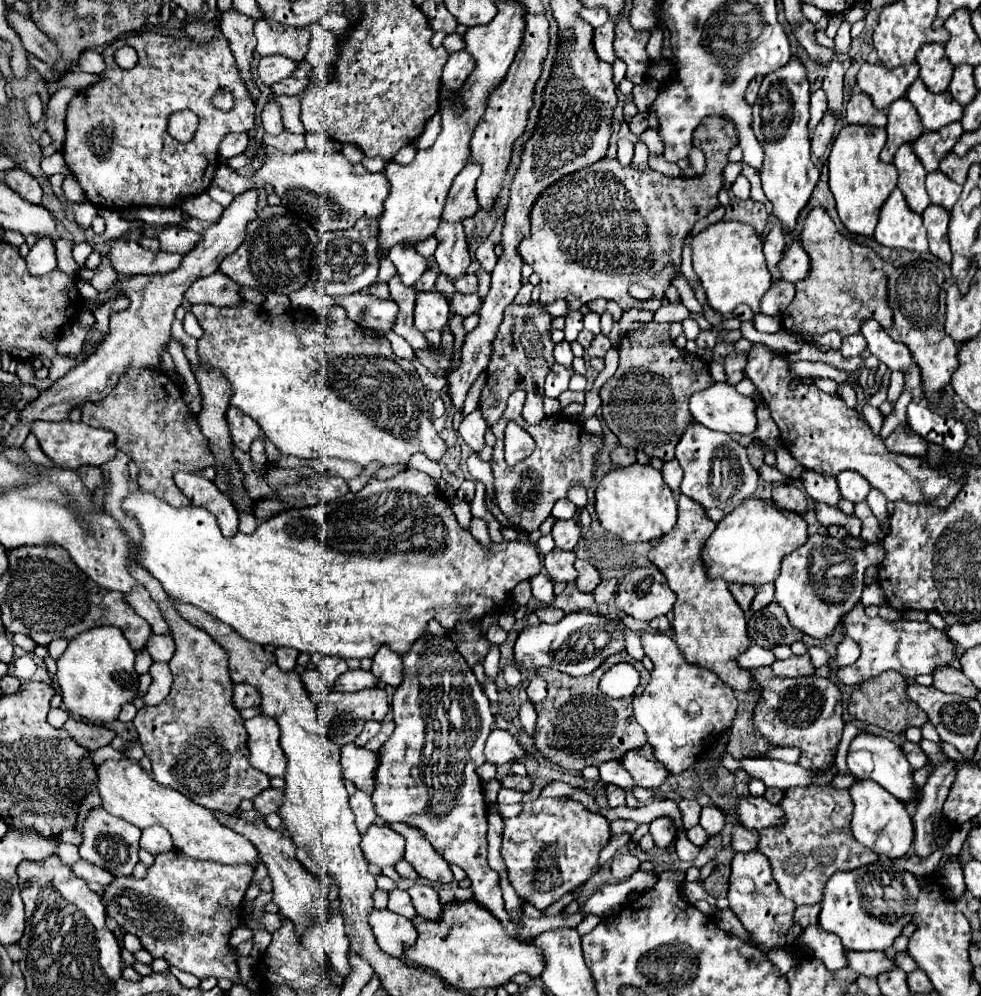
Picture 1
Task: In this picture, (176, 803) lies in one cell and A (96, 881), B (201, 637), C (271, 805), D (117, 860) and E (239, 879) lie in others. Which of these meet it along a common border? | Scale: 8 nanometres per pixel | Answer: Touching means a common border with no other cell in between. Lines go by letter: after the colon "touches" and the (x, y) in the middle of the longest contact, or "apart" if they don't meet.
A: apart
B: touches (179, 792)
C: apart
D: touches (121, 818)
E: touches (213, 860)

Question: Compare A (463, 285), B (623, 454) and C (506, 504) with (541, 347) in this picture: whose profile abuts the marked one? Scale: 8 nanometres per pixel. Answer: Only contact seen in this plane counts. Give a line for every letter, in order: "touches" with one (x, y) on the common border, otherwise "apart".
A: apart
B: apart
C: touches (521, 409)

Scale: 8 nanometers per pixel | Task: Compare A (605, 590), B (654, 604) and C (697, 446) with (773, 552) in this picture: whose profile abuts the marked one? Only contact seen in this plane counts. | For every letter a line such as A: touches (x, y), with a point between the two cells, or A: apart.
A: apart
B: apart
C: touches (738, 506)

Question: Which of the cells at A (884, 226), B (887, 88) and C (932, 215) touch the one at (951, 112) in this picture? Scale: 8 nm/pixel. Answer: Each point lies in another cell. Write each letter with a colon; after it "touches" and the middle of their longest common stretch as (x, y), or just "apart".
A: apart
B: touches (910, 86)
C: apart

